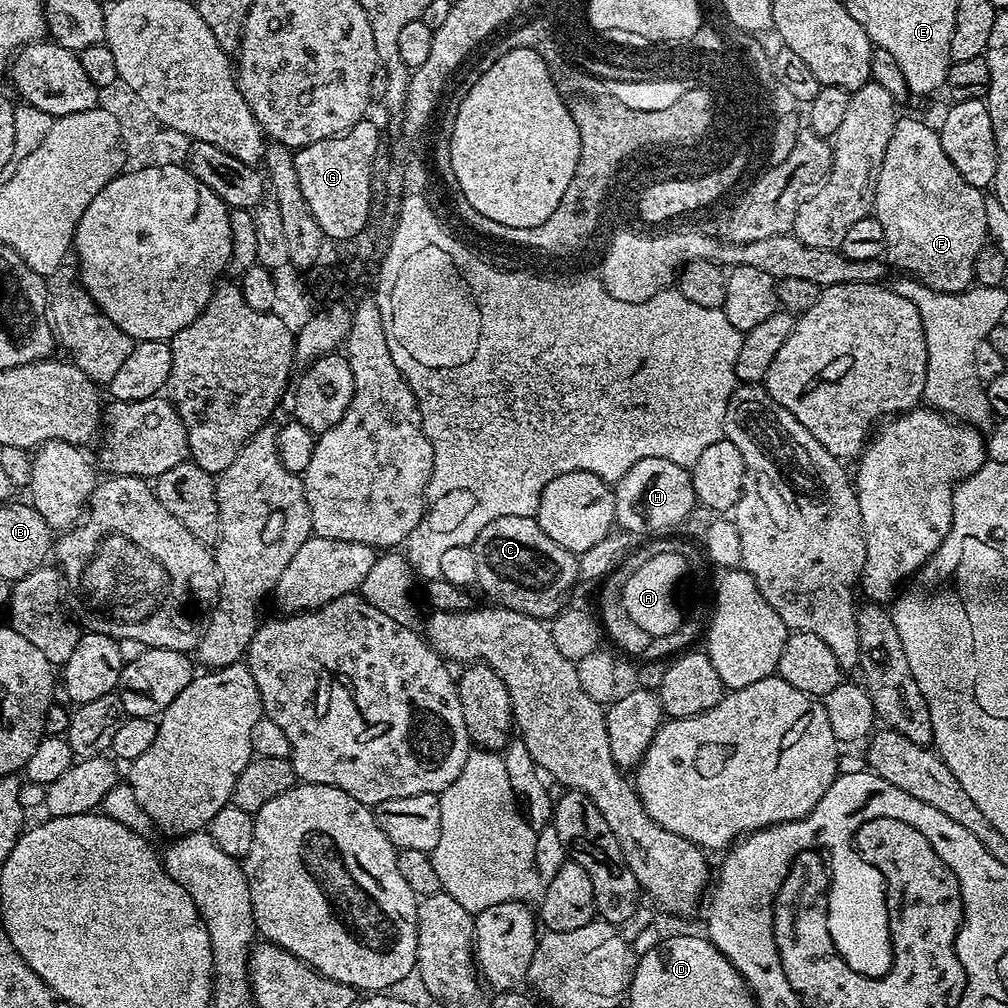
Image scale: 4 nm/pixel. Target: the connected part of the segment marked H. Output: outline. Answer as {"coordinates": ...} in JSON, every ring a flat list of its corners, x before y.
{"coordinates":[[642,458,642,462,634,462,620,480,615,481,614,506,616,507,616,524,633,537,648,536,651,532,664,532,667,528,679,529,687,515,698,504,692,485,692,474,689,469,678,466,666,458]]}

